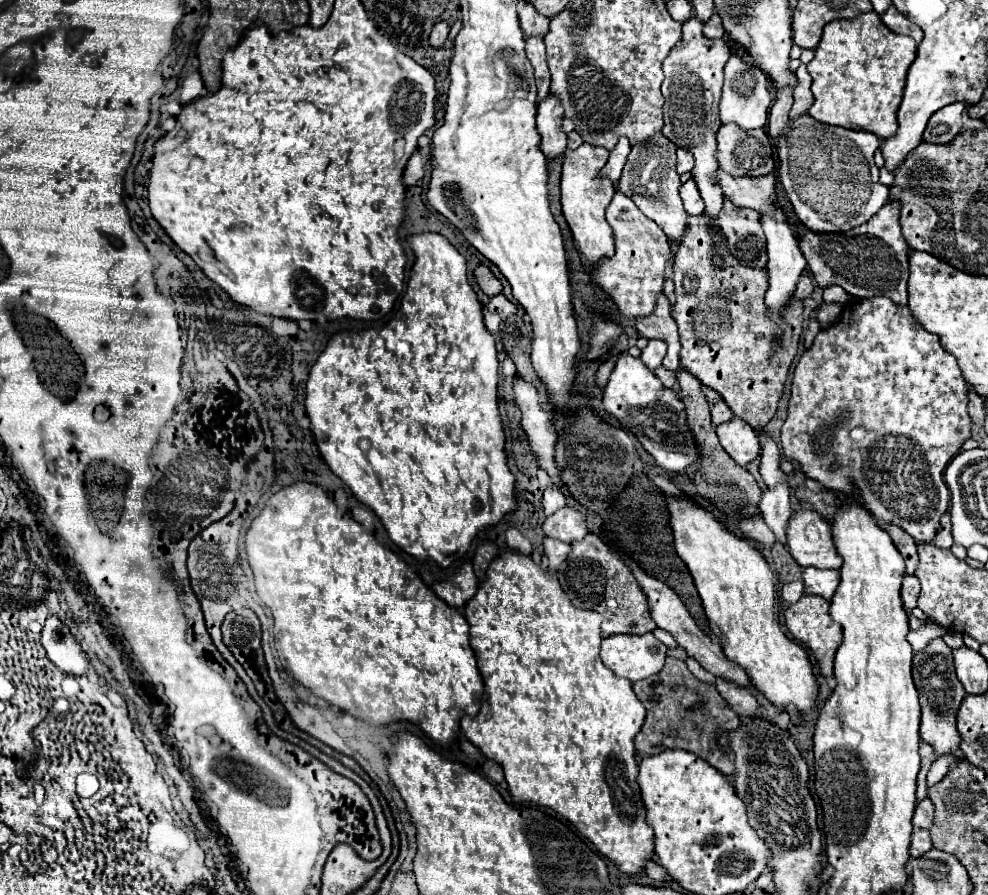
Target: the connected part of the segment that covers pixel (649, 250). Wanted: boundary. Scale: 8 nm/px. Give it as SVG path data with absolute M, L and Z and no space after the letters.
M622 192L614 194L612 204L606 210L606 218L614 230L616 254L602 260L600 266L590 268L590 278L618 304L624 316L648 316L654 310L656 294L662 292L664 286L664 266L670 254L666 234L650 218L646 218Z

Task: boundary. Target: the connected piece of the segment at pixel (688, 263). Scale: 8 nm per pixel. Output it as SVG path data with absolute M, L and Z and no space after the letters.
M690 216L688 232L684 232L684 240L680 240L680 248L674 254L676 306L672 318L678 324L682 344L680 364L704 386L716 390L734 416L746 420L754 430L756 424L766 428L776 414L788 370L798 354L804 330L804 302L792 296L792 304L784 312L786 334L780 340L782 348L774 350L768 336L776 336L776 324L768 320L768 308L764 308L766 268L740 266L728 252L724 252L724 268L714 268L712 244L716 244L716 238L712 224L704 216Z

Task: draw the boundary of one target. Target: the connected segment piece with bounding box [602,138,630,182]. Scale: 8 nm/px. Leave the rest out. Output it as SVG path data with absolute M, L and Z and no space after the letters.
M620 138L618 144L610 150L610 158L602 170L602 176L608 176L612 182L614 180L620 180L620 174L622 174L622 168L626 164L626 158L628 158L628 152L630 152L630 142L628 138Z

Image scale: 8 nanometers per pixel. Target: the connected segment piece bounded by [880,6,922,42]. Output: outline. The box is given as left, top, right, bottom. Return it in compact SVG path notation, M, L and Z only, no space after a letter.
M890 6L884 14L880 14L880 20L882 20L892 32L896 32L896 34L908 34L908 36L912 36L916 42L922 40L922 30L920 30L916 24L912 24L902 12L898 12L894 6Z

